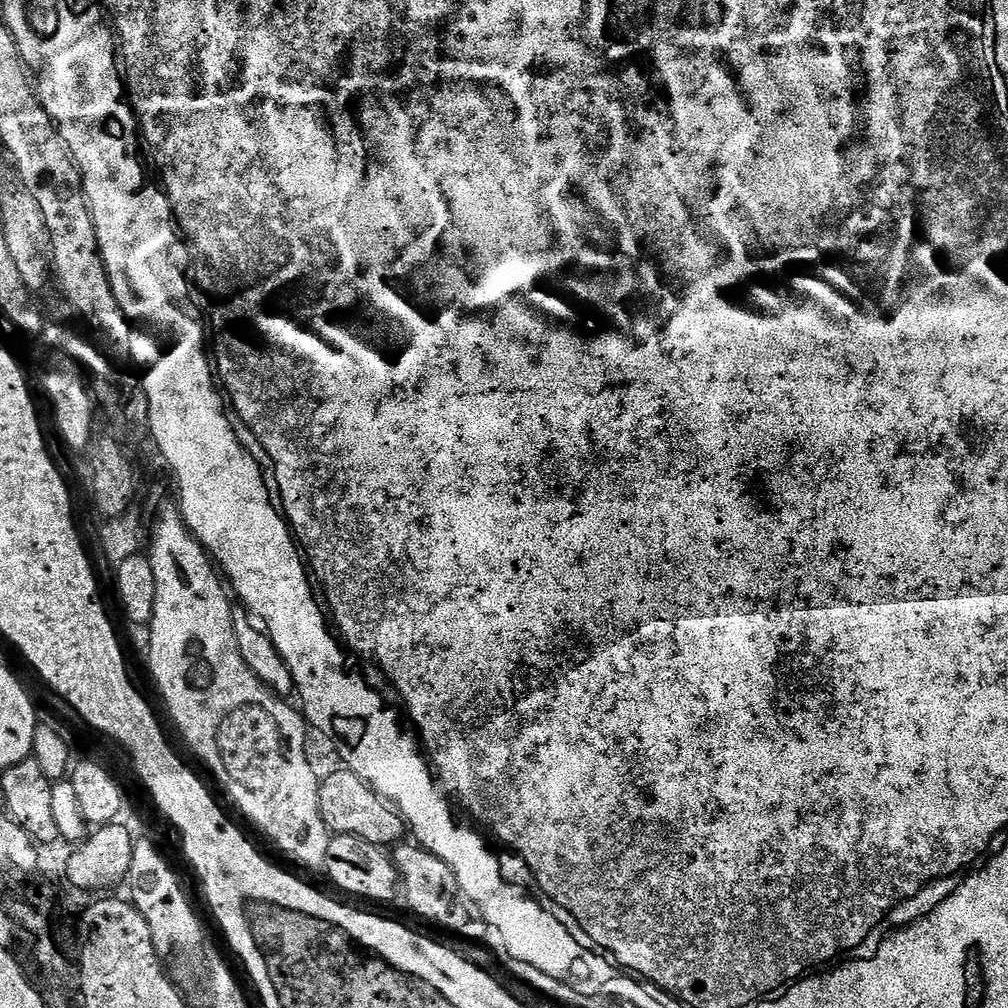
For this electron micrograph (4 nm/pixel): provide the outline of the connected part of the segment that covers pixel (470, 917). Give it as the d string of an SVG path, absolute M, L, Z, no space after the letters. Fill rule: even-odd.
M464 884L456 885L458 894L456 895L457 910L454 914L454 922L455 927L464 931L464 936L468 939L467 960L489 972L495 980L500 981L509 992L521 1000L536 1004L541 998L552 996L556 988L556 978L560 978L560 974L556 976L556 972L550 974L544 972L539 966L532 965L532 960L520 960L520 956L516 956L512 948L508 948L508 940L504 940L504 932L496 930L496 924L488 920L488 912L484 912L480 900L476 900L476 896L468 896L468 888L464 888ZM483 936L485 940L480 944Z

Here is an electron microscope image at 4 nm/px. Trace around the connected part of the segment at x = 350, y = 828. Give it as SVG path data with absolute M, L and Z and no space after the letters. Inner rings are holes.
M344 766L320 780L317 810L325 829L335 835L354 835L379 846L395 846L406 836L406 825L400 814L365 780Z

